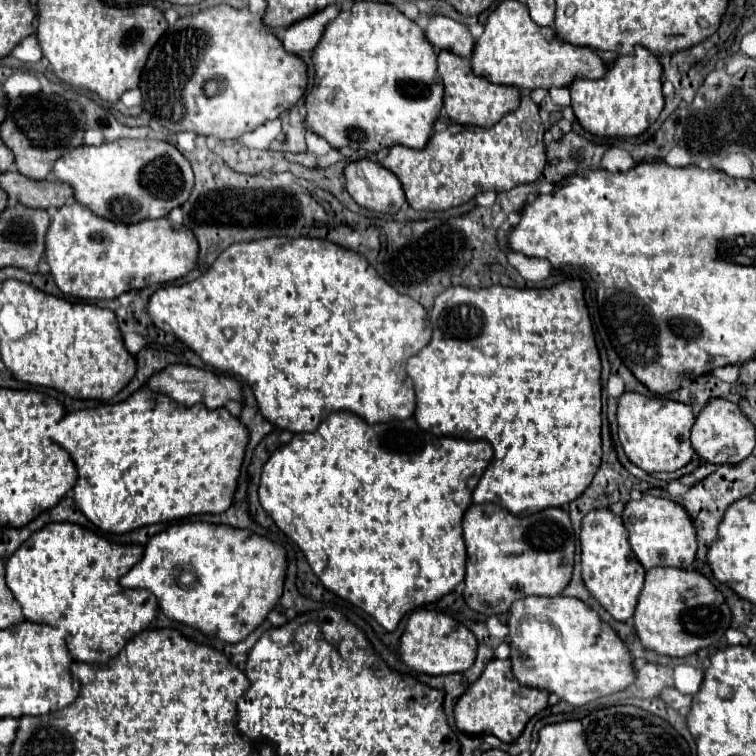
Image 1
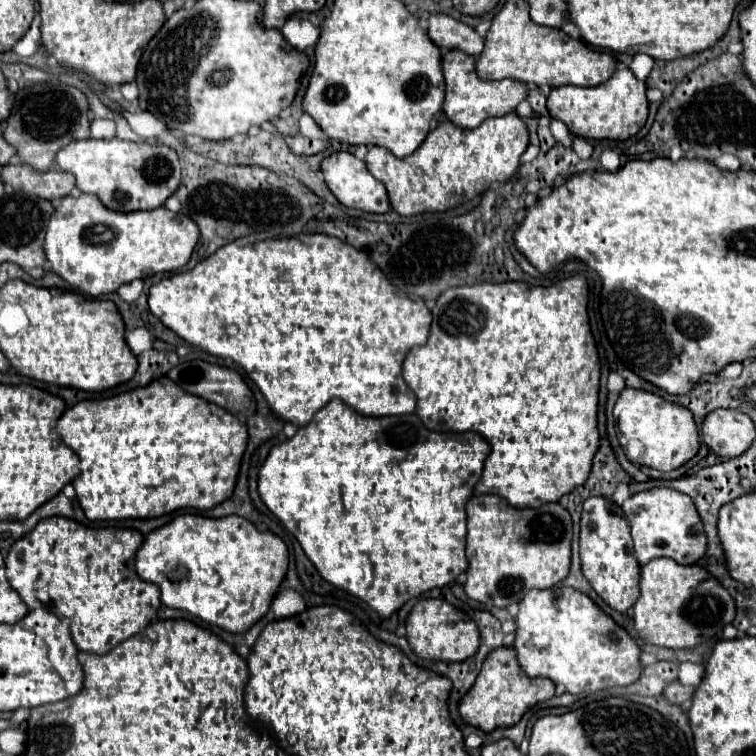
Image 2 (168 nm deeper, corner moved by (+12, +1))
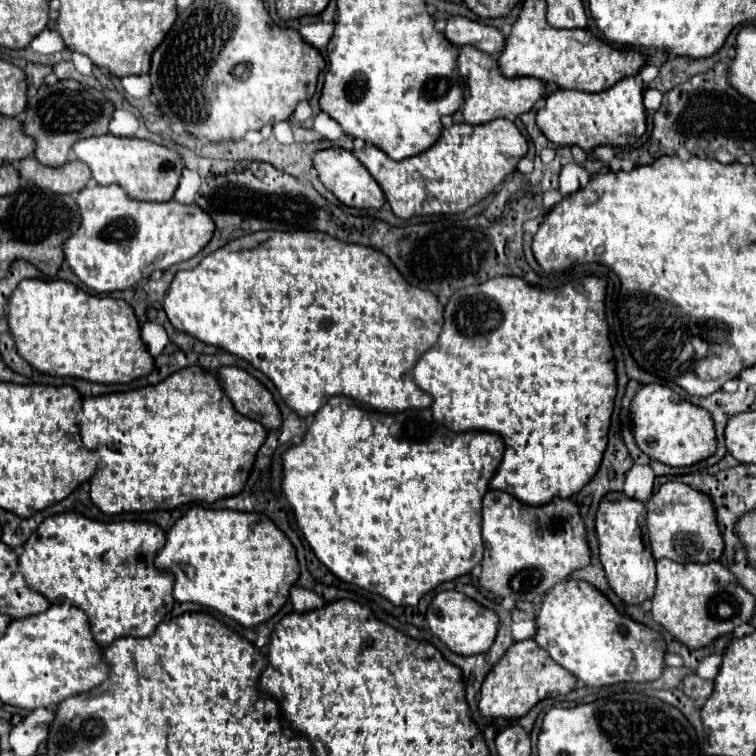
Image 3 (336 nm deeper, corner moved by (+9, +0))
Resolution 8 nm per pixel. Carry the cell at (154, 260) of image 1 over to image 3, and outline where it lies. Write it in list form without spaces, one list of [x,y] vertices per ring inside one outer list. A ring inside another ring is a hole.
[[[87,186],[77,194],[77,204],[81,212],[81,226],[79,230],[63,244],[65,260],[69,262],[71,270],[95,292],[107,294],[117,290],[127,290],[143,278],[149,278],[155,270],[167,270],[173,264],[193,258],[205,244],[211,240],[215,232],[213,218],[201,210],[197,204],[181,204],[177,200],[167,202],[143,202],[131,198],[121,186]]]

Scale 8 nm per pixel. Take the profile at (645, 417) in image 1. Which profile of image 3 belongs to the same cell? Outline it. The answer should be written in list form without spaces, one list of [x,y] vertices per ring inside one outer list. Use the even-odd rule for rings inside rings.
[[[645,384],[633,398],[631,404],[633,434],[639,448],[649,456],[669,466],[691,466],[707,460],[717,450],[715,424],[711,414],[683,400],[675,390],[661,384]]]

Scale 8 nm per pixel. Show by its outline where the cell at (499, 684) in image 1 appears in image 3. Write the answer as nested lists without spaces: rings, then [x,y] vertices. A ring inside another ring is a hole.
[[[521,640],[507,650],[507,654],[495,664],[495,670],[487,674],[481,696],[479,696],[479,710],[483,716],[489,718],[507,718],[517,720],[525,716],[537,702],[557,694],[569,694],[577,686],[577,678],[559,666],[551,656],[533,640]]]

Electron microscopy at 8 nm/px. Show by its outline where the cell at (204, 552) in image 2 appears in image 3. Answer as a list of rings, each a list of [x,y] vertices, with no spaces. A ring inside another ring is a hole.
[[[191,506],[167,532],[157,568],[175,576],[177,602],[209,606],[251,628],[273,618],[299,580],[299,562],[289,538],[265,514]]]

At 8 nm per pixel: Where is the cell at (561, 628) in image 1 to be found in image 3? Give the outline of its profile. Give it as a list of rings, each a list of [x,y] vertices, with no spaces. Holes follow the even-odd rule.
[[[563,580],[549,590],[537,614],[535,642],[585,686],[649,682],[657,680],[665,668],[665,638],[621,614],[605,594],[585,580]]]

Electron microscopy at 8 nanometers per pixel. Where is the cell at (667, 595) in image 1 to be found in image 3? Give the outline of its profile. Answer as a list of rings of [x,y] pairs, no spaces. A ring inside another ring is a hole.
[[[661,558],[657,562],[657,588],[651,602],[655,622],[691,650],[703,648],[715,638],[733,632],[739,624],[749,622],[755,610],[755,596],[749,594],[721,562],[677,564]]]

